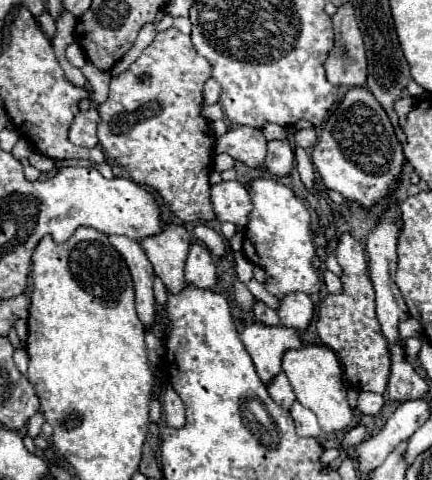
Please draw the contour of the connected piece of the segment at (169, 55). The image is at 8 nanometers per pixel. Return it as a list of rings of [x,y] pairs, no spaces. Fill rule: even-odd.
[[[170,27],[162,33],[156,33],[154,41],[142,51],[142,55],[120,75],[114,75],[110,81],[110,95],[104,105],[100,105],[100,125],[98,139],[100,147],[116,165],[124,167],[132,181],[140,185],[154,187],[170,211],[182,219],[196,219],[196,223],[214,221],[212,199],[210,199],[210,169],[214,161],[216,135],[210,129],[210,123],[202,115],[202,89],[204,83],[212,77],[212,65],[196,53],[192,47],[190,35]]]

